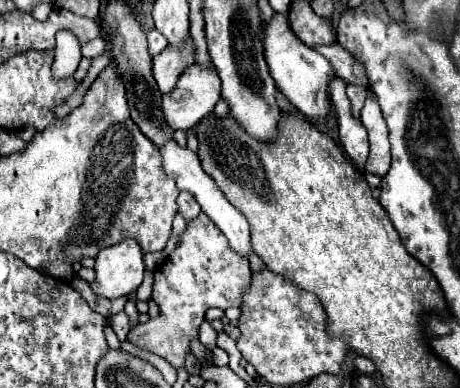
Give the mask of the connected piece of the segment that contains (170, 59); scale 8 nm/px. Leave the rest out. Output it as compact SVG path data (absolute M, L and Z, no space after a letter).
M191 37L187 39L187 43L189 43L187 49L171 49L169 47L163 53L153 57L153 77L157 81L157 87L159 87L161 95L175 89L175 83L181 77L183 67L187 65L187 59L195 53Z

